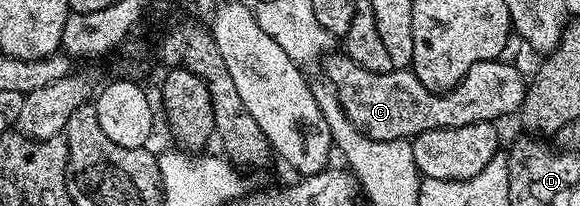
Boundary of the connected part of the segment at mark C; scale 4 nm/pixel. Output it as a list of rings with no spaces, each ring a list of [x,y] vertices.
[[[342,51],[331,52],[321,65],[327,83],[334,88],[332,95],[346,118],[373,141],[404,141],[416,138],[424,131],[464,127],[475,121],[497,122],[498,117],[517,114],[521,110],[528,84],[514,63],[506,59],[481,61],[468,67],[464,79],[445,93],[428,91],[409,68],[373,73],[360,67]]]

